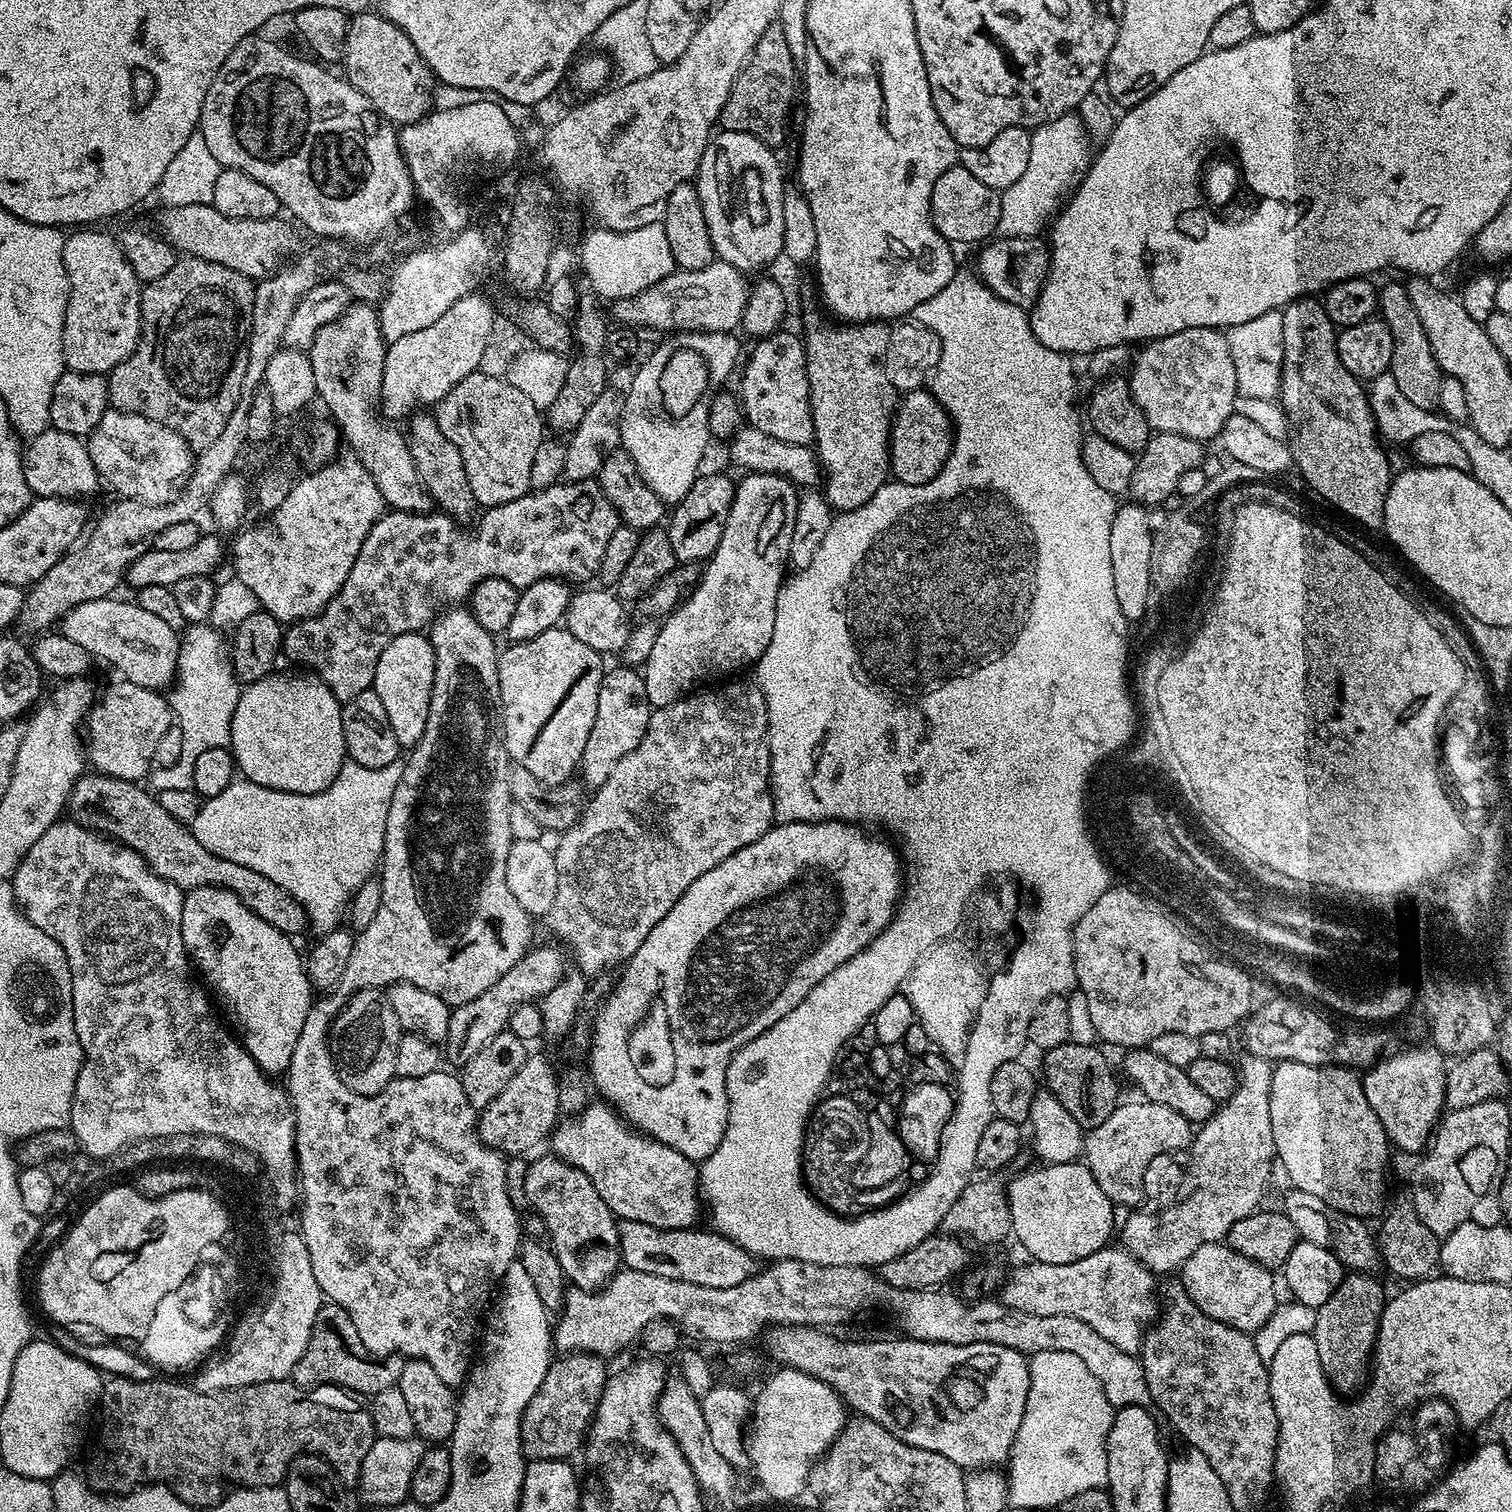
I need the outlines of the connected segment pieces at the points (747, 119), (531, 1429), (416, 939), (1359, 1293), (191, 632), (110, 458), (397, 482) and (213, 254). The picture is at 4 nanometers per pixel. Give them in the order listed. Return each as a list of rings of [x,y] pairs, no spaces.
[[[779,23],[771,24],[758,38],[756,49],[741,68],[718,121],[723,131],[750,134],[769,146],[783,142],[788,111],[792,99],[798,96],[798,64],[790,54],[790,37],[780,27]]]
[[[570,1352],[557,1355],[553,1359],[551,1366],[546,1370],[546,1378],[542,1378],[542,1386],[538,1386],[534,1398],[530,1398],[522,1414],[520,1444],[524,1447],[525,1457],[529,1461],[567,1461],[579,1448],[581,1451],[585,1447],[588,1427],[592,1425],[592,1416],[596,1413],[604,1387],[608,1384],[610,1369],[604,1364],[607,1364],[605,1357],[595,1356],[592,1352]]]
[[[452,606],[441,611],[432,621],[427,637],[434,650],[434,686],[430,694],[430,714],[426,718],[426,730],[422,738],[407,753],[408,760],[406,756],[403,761],[402,778],[398,778],[398,786],[394,786],[394,798],[386,814],[384,855],[382,869],[378,874],[381,882],[381,902],[370,926],[355,933],[350,962],[346,962],[342,978],[338,978],[331,990],[313,999],[312,1009],[306,1014],[306,1022],[298,1033],[298,1043],[295,1044],[294,1054],[290,1058],[286,1073],[286,1091],[296,1119],[296,1170],[298,1209],[300,1208],[298,1231],[310,1250],[310,1266],[314,1266],[314,1278],[320,1291],[331,1303],[342,1306],[342,1310],[350,1314],[350,1322],[354,1322],[354,1330],[358,1330],[362,1346],[366,1346],[372,1356],[383,1358],[399,1354],[405,1358],[425,1360],[430,1362],[434,1374],[438,1374],[442,1382],[460,1386],[474,1363],[482,1317],[493,1299],[494,1289],[503,1281],[510,1262],[518,1258],[522,1243],[520,1216],[508,1197],[508,1168],[504,1165],[505,1157],[488,1148],[480,1140],[477,1132],[478,1112],[477,1109],[468,1112],[472,1103],[470,1098],[466,1098],[466,1090],[460,1092],[462,1082],[459,1075],[451,1076],[447,1070],[441,1070],[434,1074],[422,1074],[422,1078],[401,1076],[393,1079],[378,1096],[363,1096],[350,1090],[344,1085],[342,1078],[338,1078],[328,1045],[328,1029],[332,1027],[333,1018],[343,1010],[348,999],[356,992],[367,988],[380,988],[401,980],[414,986],[422,986],[422,990],[430,990],[430,994],[438,994],[438,998],[442,998],[442,1002],[449,1006],[470,1002],[470,998],[486,994],[486,990],[490,990],[490,986],[494,986],[494,982],[498,982],[502,974],[509,972],[524,957],[533,943],[533,917],[518,904],[506,884],[506,858],[513,844],[510,834],[510,806],[513,802],[508,781],[510,761],[508,751],[504,749],[504,733],[500,726],[500,687],[496,670],[498,647],[496,648],[492,641],[495,640],[493,633],[482,630],[482,626],[478,626],[478,618],[474,618],[472,611],[464,606]]]
[[[1366,1272],[1345,1275],[1338,1290],[1334,1290],[1334,1294],[1330,1294],[1330,1298],[1326,1298],[1326,1302],[1322,1302],[1322,1306],[1316,1309],[1317,1321],[1312,1337],[1318,1350],[1318,1362],[1322,1362],[1325,1378],[1340,1394],[1363,1389],[1370,1376],[1380,1316],[1386,1303],[1384,1288],[1376,1278]]]
[[[209,623],[189,624],[179,635],[179,662],[168,701],[177,727],[180,726],[180,750],[172,764],[155,767],[148,778],[155,791],[162,791],[156,796],[162,808],[183,824],[191,823],[200,805],[192,791],[195,760],[204,750],[231,745],[234,709],[242,691],[231,669],[220,663],[218,635],[219,631]]]
[[[115,410],[104,412],[94,431],[88,433],[86,443],[101,481],[109,484],[120,498],[164,504],[172,500],[174,489],[193,468],[193,449],[181,436],[138,414]]]
[[[352,302],[334,322],[330,322],[326,326],[322,326],[322,330],[318,330],[306,355],[314,370],[314,386],[318,400],[328,407],[327,415],[334,421],[343,441],[352,447],[349,448],[351,455],[359,460],[363,468],[370,474],[370,478],[374,478],[385,505],[398,512],[427,513],[433,507],[432,497],[425,492],[422,482],[414,470],[414,462],[408,449],[405,433],[401,429],[399,432],[396,429],[399,427],[393,426],[387,419],[378,415],[378,409],[381,407],[380,391],[382,390],[385,351],[386,341],[380,329],[379,311],[373,305]]]
[[[211,204],[165,207],[163,211],[158,232],[177,253],[230,266],[230,270],[253,282],[271,276],[285,263],[284,256],[290,255],[296,248],[296,236],[291,228],[293,225],[287,219],[226,218],[226,214],[218,214]]]

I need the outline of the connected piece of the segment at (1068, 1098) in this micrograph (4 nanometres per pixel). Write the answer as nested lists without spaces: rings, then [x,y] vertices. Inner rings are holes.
[[[1069,1040],[1043,1053],[1045,1087],[1054,1093],[1080,1128],[1089,1132],[1109,1118],[1120,1102],[1118,1084],[1103,1052],[1090,1044]]]

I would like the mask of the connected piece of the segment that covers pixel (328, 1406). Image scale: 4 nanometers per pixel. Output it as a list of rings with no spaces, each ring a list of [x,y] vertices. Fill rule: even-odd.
[[[109,1375],[101,1386],[98,1403],[100,1433],[96,1436],[96,1449],[93,1450],[92,1457],[88,1460],[86,1479],[93,1492],[101,1494],[123,1494],[134,1492],[137,1488],[144,1487],[145,1484],[165,1484],[179,1500],[194,1505],[197,1510],[208,1510],[212,1505],[219,1504],[233,1486],[275,1488],[283,1485],[284,1477],[288,1474],[288,1467],[292,1465],[292,1460],[305,1454],[322,1457],[340,1475],[341,1480],[355,1481],[360,1475],[360,1467],[366,1454],[370,1454],[370,1446],[378,1438],[371,1411],[365,1405],[363,1408],[359,1403],[363,1404],[353,1393],[336,1388],[333,1384],[319,1384],[316,1388],[299,1388],[292,1383],[291,1379],[258,1382],[254,1386],[242,1386],[221,1392],[200,1392],[191,1383],[179,1384],[176,1380],[159,1380],[159,1378],[131,1380],[125,1376]]]

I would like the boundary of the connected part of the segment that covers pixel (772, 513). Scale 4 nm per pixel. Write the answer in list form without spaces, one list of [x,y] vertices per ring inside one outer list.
[[[753,472],[745,475],[745,477],[741,484],[737,483],[735,485],[730,514],[726,518],[726,526],[722,530],[720,544],[717,546],[716,552],[712,557],[703,565],[703,568],[705,567],[704,573],[701,574],[700,581],[698,581],[699,576],[695,581],[695,584],[697,583],[696,589],[689,596],[687,593],[686,598],[681,599],[680,603],[663,617],[660,629],[658,630],[658,638],[654,638],[654,650],[650,650],[650,658],[642,665],[642,675],[644,677],[644,685],[646,686],[646,694],[648,695],[648,703],[652,705],[653,709],[664,708],[668,704],[674,704],[685,694],[691,693],[693,690],[699,689],[709,682],[716,682],[721,678],[731,677],[733,674],[736,674],[731,674],[731,672],[736,672],[739,668],[751,669],[756,661],[762,658],[766,646],[770,646],[770,634],[774,634],[774,614],[776,613],[780,585],[786,579],[784,568],[786,569],[788,564],[790,534],[794,534],[794,514],[796,513],[796,505],[798,503],[798,488],[797,485],[793,484],[791,480],[786,479],[785,476]]]

